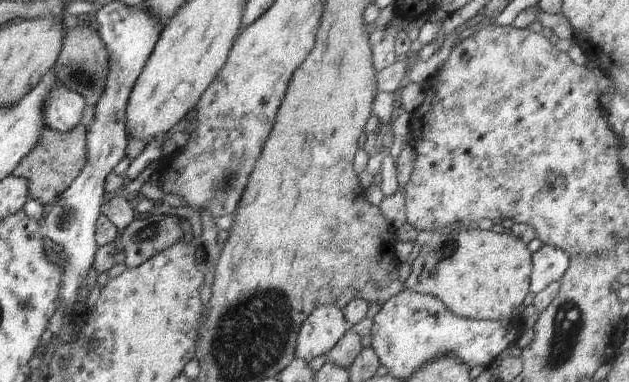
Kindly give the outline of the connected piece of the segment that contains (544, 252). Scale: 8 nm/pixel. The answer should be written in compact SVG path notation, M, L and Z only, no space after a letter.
M542 245L538 252L531 255L532 272L530 275L529 292L536 294L564 276L570 258L560 248L550 245Z

